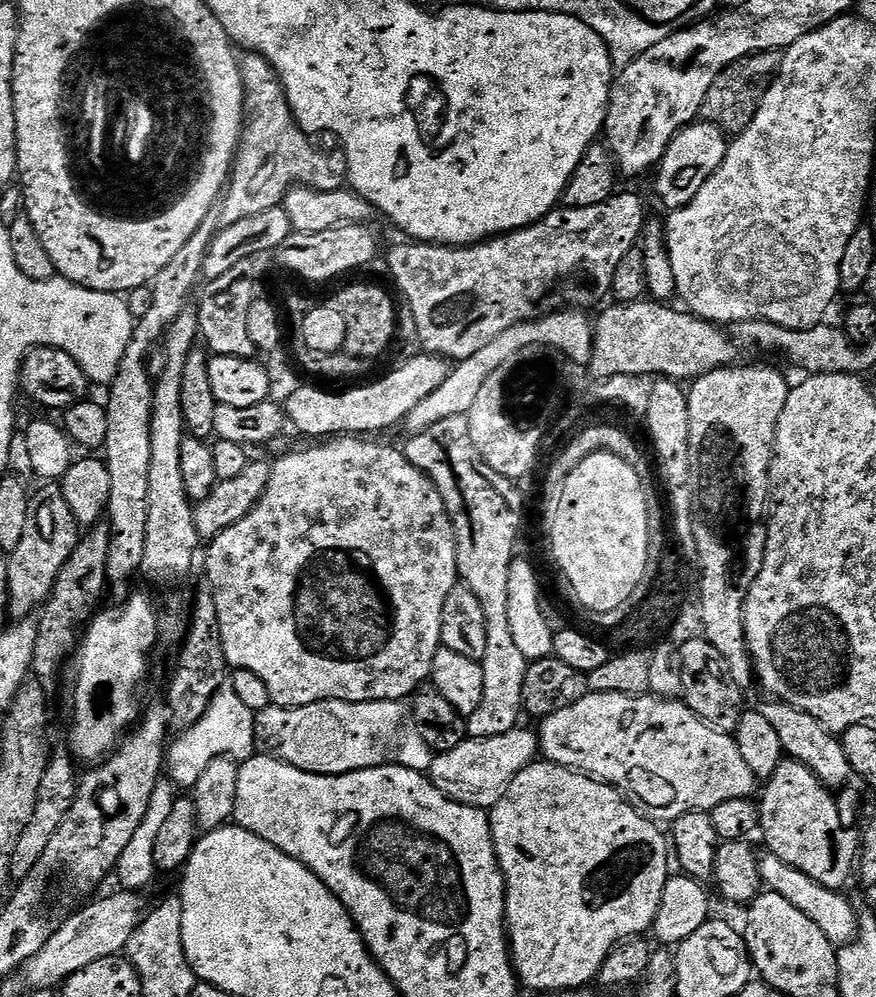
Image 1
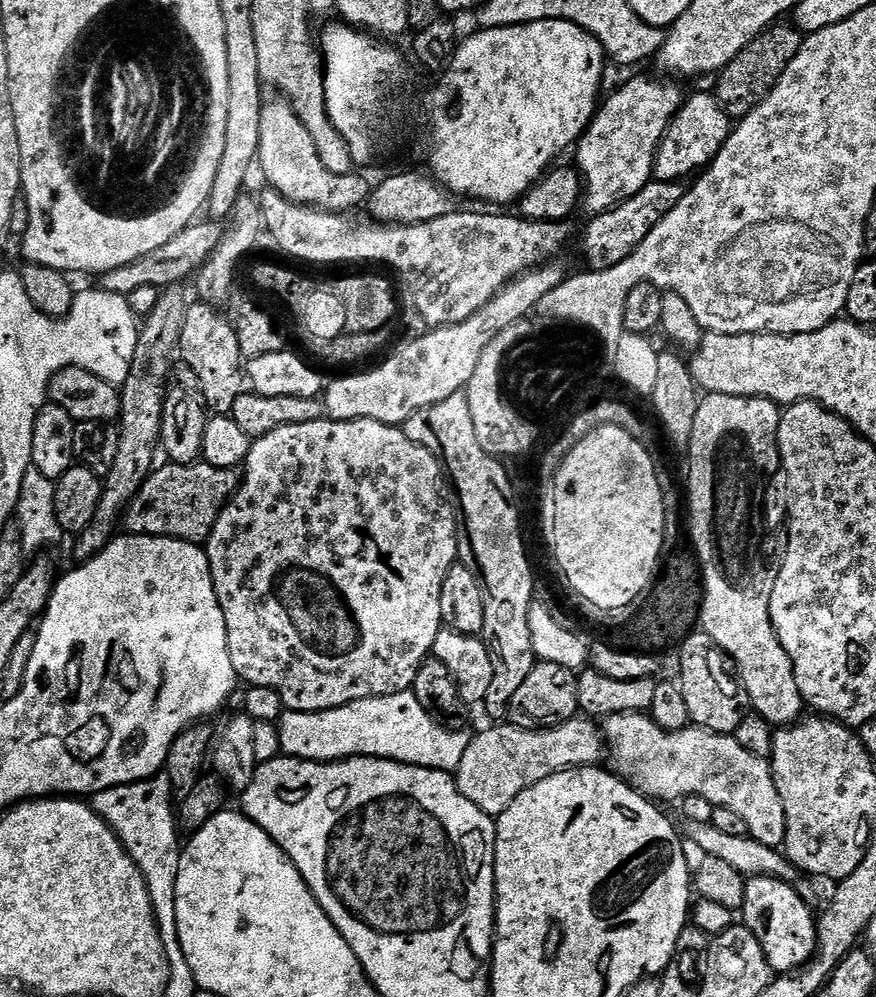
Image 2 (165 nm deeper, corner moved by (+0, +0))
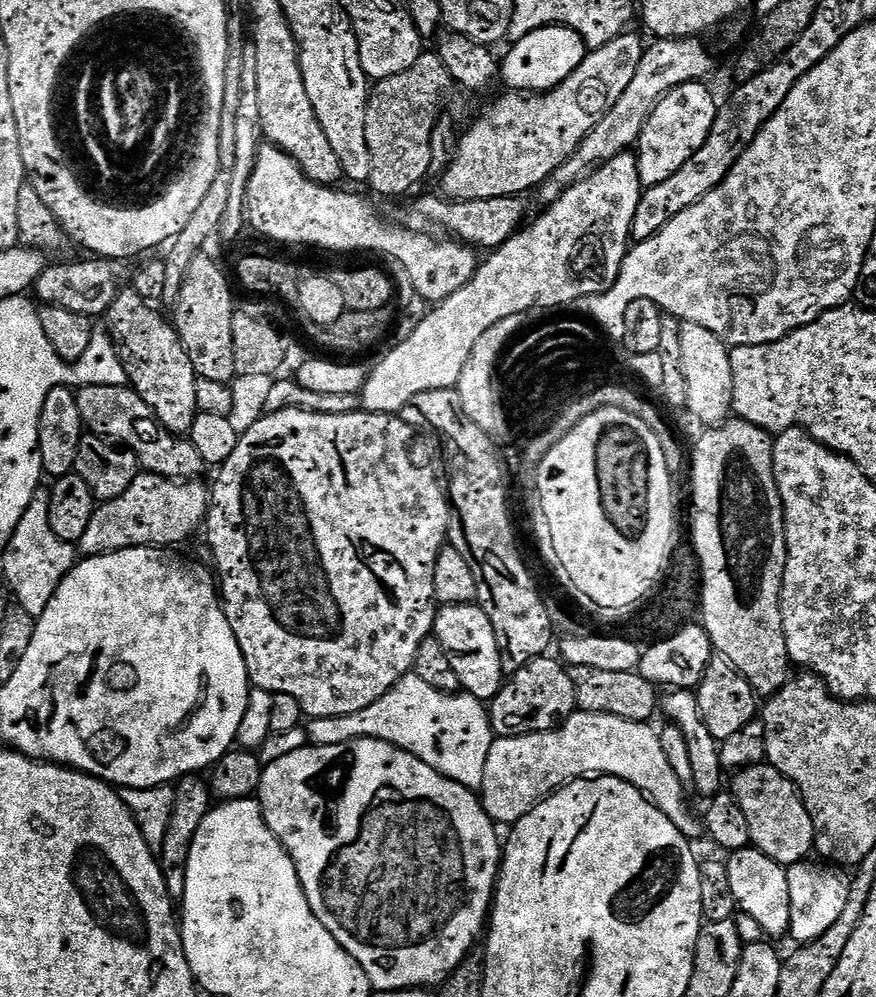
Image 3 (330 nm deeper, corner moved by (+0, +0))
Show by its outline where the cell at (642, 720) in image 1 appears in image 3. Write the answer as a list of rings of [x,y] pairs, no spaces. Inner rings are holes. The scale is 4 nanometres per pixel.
[[[767,762],[739,769],[733,776],[730,791],[745,811],[746,822],[750,822],[751,847],[785,866],[807,861],[814,852],[816,831],[796,785]]]

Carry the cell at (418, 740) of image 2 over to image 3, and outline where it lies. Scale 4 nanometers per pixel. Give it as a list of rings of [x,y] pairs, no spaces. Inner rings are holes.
[[[414,674],[403,676],[385,696],[378,698],[378,702],[374,702],[374,706],[366,706],[366,710],[358,710],[358,714],[309,719],[306,731],[309,741],[315,746],[338,746],[342,742],[362,738],[390,742],[414,754],[419,760],[426,762],[426,766],[438,770],[446,778],[473,790],[479,790],[482,786],[482,778],[486,774],[486,754],[490,754],[490,746],[494,739],[489,709],[481,701],[467,694],[434,690],[434,686],[422,682],[422,678]]]

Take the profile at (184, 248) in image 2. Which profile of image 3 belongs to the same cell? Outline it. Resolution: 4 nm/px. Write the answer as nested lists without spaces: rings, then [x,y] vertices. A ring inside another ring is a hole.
[[[84,259],[88,260],[76,260],[73,264],[49,263],[45,266],[34,285],[35,299],[49,308],[70,310],[74,314],[93,318],[103,317],[117,294],[129,283],[130,268],[123,260]]]

